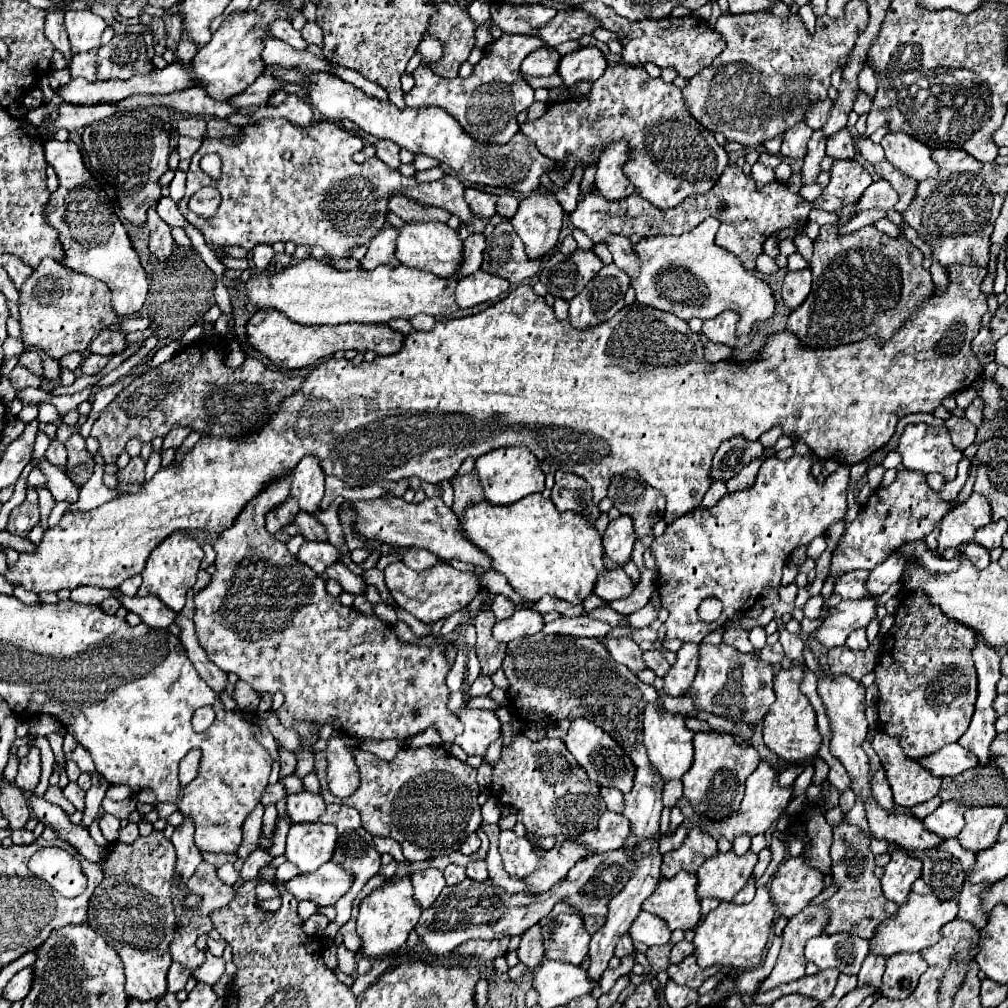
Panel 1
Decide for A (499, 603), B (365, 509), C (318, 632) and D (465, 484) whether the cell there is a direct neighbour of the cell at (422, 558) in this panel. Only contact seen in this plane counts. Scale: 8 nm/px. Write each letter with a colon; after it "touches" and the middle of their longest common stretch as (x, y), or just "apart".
A: apart
B: touches (428, 550)
C: apart
D: apart

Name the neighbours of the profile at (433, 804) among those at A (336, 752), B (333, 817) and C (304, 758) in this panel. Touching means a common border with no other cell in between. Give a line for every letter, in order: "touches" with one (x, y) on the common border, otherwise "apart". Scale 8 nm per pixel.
A: touches (359, 778)
B: touches (351, 807)
C: touches (313, 762)

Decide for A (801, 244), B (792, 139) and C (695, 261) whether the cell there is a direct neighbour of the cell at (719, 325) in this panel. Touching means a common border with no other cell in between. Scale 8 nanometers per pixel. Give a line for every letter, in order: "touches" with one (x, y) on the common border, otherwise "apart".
A: apart
B: apart
C: touches (735, 324)

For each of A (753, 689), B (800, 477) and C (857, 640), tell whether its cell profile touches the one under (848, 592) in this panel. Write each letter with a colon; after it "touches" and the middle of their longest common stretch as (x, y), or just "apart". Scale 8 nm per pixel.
A: apart
B: apart
C: apart

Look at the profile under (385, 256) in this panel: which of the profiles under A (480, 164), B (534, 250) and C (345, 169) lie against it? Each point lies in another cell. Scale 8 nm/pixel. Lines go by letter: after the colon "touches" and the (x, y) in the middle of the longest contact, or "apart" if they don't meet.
A: apart
B: apart
C: touches (375, 234)

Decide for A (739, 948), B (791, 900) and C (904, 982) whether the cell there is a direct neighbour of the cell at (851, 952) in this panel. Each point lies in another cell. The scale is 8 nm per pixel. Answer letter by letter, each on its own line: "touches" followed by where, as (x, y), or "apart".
A: apart
B: apart
C: apart

